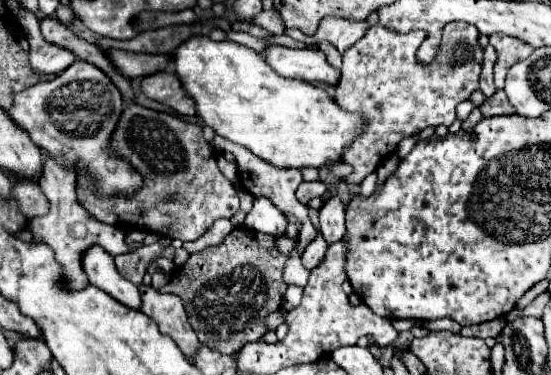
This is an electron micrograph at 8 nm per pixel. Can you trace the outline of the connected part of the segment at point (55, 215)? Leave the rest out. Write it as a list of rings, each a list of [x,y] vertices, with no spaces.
[[[49,152],[43,156],[43,172],[41,172],[39,184],[51,202],[51,210],[45,216],[33,218],[29,222],[29,228],[37,240],[43,240],[45,244],[49,244],[55,250],[55,258],[63,266],[63,276],[69,282],[69,286],[75,290],[83,288],[87,282],[87,276],[81,270],[81,254],[93,244],[103,246],[113,256],[129,252],[129,246],[125,244],[125,232],[117,226],[99,222],[77,202],[77,198],[75,198],[75,170],[65,168],[63,164],[57,164],[57,160],[53,160],[53,156],[49,156]]]

